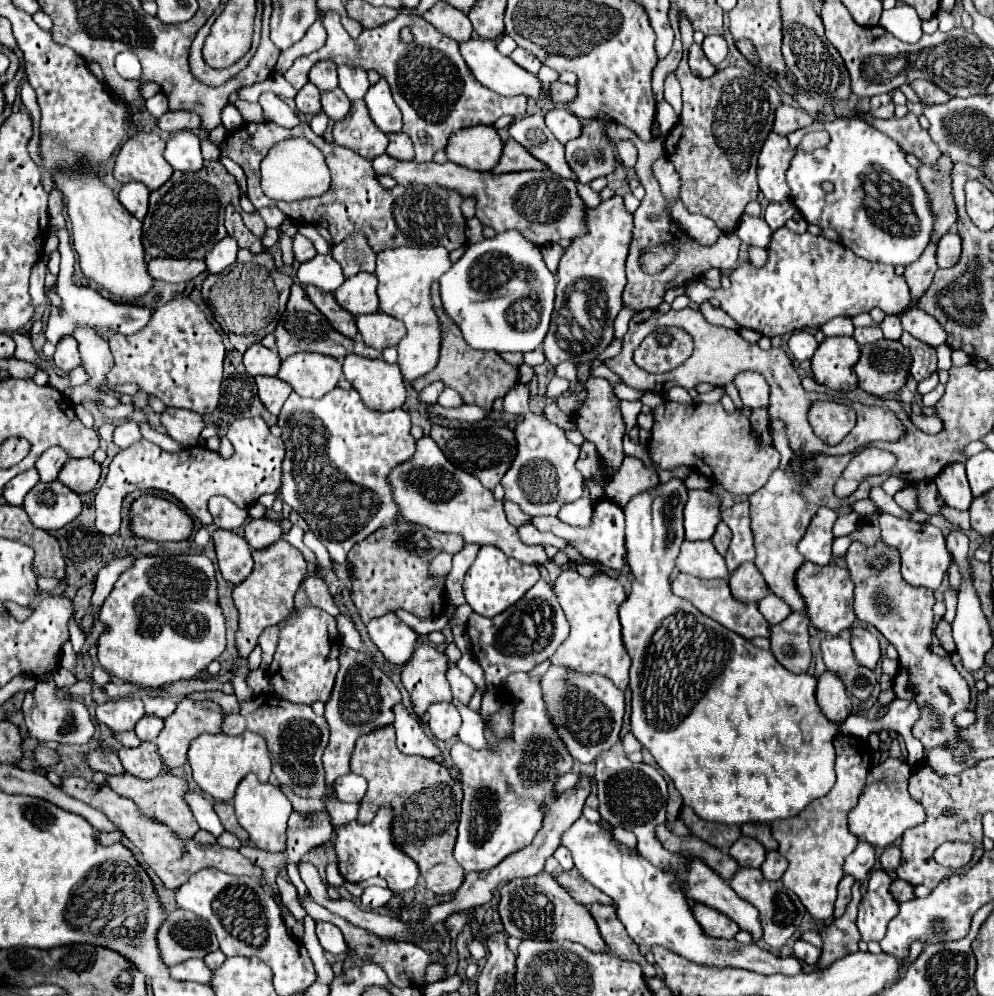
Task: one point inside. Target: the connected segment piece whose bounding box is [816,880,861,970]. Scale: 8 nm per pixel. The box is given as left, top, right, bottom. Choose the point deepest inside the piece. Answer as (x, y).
(840, 938)

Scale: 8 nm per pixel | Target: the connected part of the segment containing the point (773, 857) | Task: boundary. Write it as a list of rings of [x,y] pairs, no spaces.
[[[767,852],[767,860],[761,864],[761,872],[767,880],[781,880],[787,870],[787,860],[779,852]]]

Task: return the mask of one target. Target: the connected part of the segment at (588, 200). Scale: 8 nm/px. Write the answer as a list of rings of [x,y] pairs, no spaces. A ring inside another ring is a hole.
[[[579,186],[579,194],[589,208],[595,208],[595,206],[601,204],[601,196],[597,192],[593,192],[589,186]]]

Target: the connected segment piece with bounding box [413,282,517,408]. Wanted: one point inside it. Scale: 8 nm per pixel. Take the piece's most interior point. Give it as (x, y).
(480, 377)

